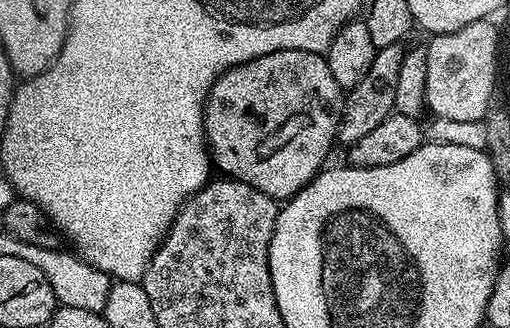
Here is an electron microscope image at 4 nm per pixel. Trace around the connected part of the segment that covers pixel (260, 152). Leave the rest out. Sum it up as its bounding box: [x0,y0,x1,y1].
[204,50,345,200]

